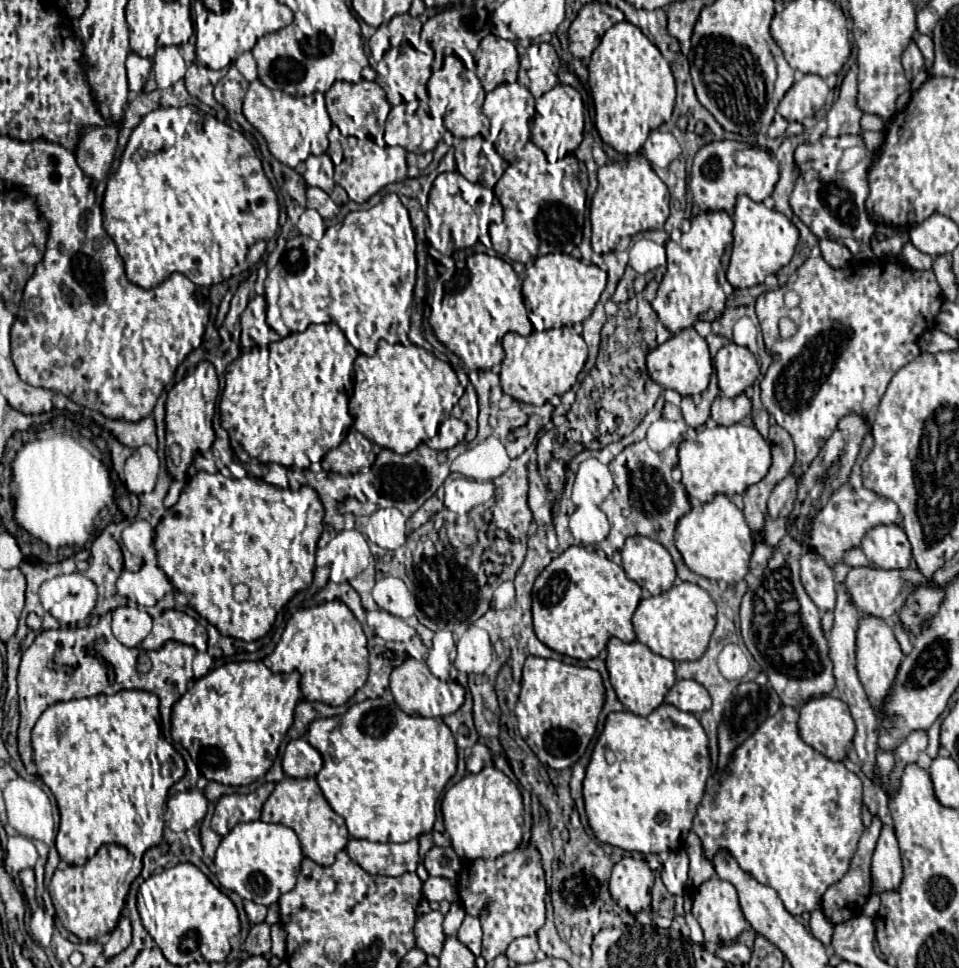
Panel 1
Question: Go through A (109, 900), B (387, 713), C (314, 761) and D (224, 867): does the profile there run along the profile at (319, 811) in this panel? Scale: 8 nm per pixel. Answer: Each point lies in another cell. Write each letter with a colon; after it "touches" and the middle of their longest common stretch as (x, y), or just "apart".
A: apart
B: touches (331, 807)
C: touches (300, 777)
D: touches (291, 829)

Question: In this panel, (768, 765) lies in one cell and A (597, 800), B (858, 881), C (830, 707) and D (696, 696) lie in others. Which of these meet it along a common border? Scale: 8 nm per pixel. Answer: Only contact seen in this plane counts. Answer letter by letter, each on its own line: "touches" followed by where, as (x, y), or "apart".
A: touches (696, 811)
B: touches (846, 871)
C: touches (811, 745)
D: apart

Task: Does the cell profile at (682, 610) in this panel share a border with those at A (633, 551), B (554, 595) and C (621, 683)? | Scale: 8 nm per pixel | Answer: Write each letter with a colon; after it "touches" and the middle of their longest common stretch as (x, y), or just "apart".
A: touches (663, 591)
B: touches (633, 614)
C: touches (653, 651)

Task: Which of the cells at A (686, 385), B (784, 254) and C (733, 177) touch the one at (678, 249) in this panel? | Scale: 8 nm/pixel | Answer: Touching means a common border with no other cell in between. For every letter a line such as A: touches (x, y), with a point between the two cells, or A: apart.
A: touches (682, 329)
B: touches (731, 232)
C: touches (715, 210)

